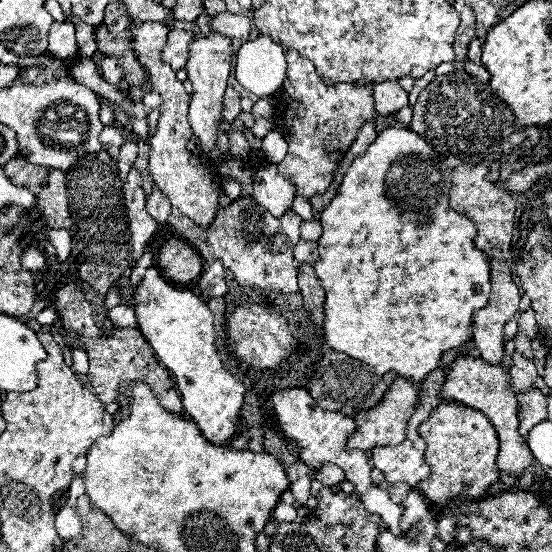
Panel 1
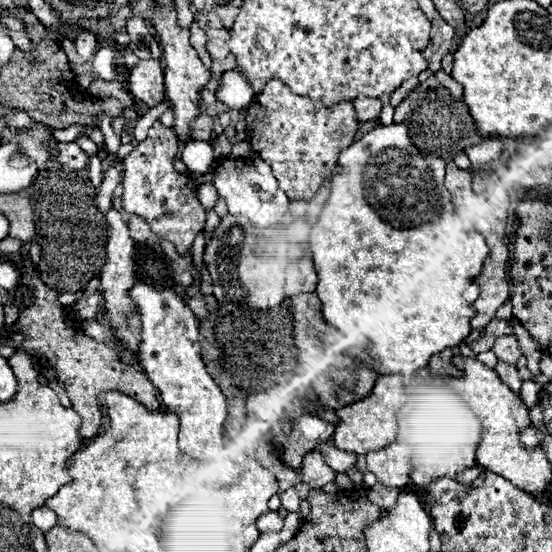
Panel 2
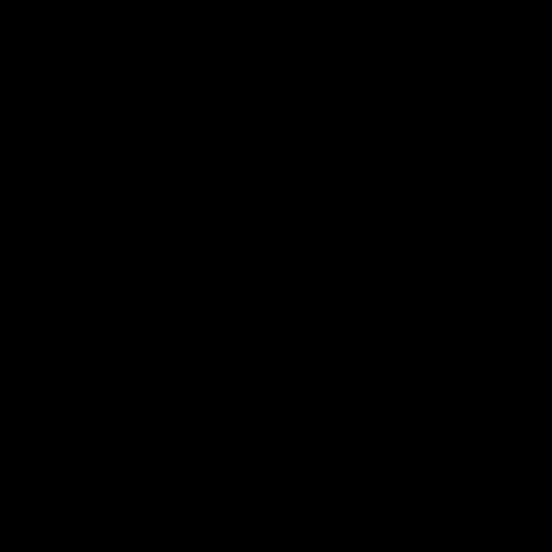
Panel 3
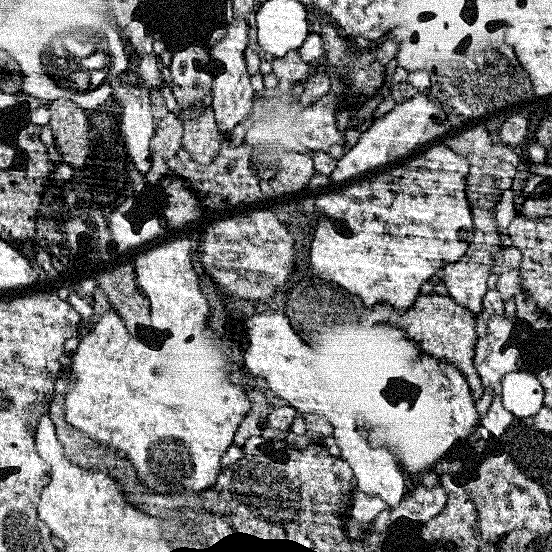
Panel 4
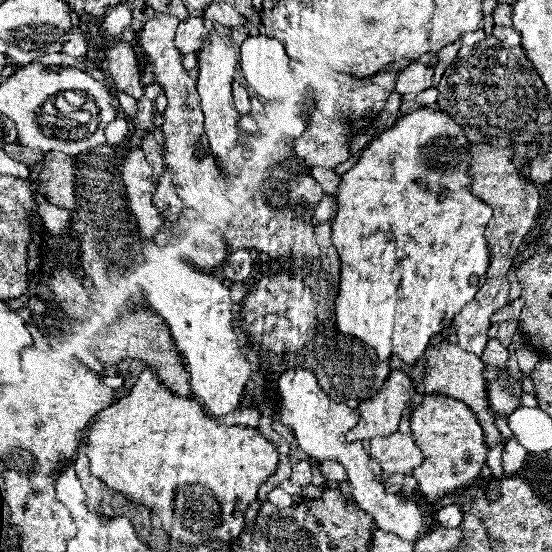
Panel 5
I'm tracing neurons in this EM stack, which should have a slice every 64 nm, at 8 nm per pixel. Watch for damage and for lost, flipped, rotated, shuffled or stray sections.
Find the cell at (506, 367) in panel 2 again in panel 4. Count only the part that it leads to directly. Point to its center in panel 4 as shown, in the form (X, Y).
(493, 304)

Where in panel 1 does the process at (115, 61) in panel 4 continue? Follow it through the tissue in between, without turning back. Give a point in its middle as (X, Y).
(20, 108)

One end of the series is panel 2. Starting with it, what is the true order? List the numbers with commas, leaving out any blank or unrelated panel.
2, 1, 5, 4

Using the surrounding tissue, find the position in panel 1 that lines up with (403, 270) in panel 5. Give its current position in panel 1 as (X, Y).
(394, 295)

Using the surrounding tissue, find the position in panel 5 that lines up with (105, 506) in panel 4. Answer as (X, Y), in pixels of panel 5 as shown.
(132, 551)

